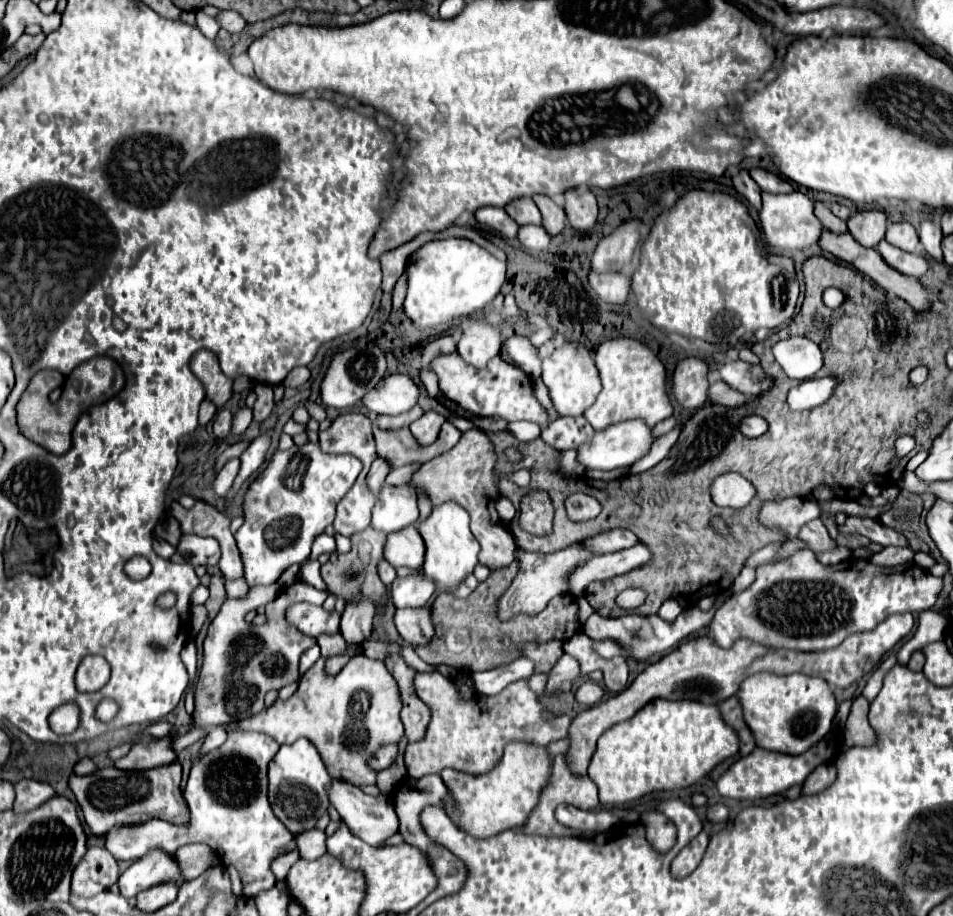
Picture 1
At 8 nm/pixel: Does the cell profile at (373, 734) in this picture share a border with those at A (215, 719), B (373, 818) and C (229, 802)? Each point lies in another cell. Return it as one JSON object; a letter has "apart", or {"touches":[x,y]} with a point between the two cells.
{"A":{"touches":[245,717]},"B":{"touches":[346,781]},"C":{"touches":[256,731]}}

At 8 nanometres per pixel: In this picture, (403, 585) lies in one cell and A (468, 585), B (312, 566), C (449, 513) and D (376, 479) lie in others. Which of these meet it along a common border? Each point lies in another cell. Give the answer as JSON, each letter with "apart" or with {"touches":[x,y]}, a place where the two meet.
{"A":"apart","B":"apart","C":{"touches":[429,578]},"D":"apart"}

